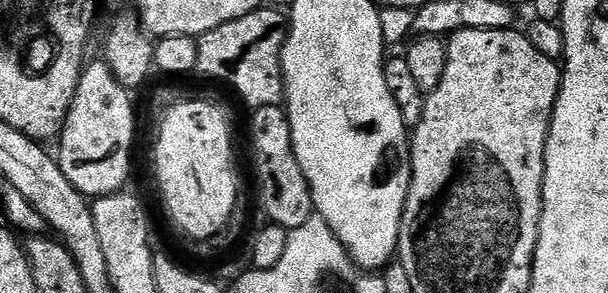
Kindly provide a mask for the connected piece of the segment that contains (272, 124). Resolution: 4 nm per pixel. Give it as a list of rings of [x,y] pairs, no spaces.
[[[284,105],[259,106],[252,114],[253,166],[257,169],[257,194],[261,197],[261,206],[272,225],[294,230],[307,224],[315,211],[307,176],[303,176],[303,168],[299,168],[299,160],[295,156],[289,115]]]

